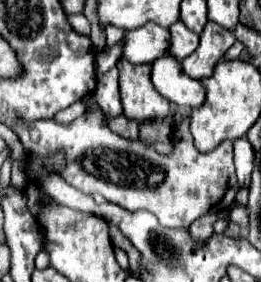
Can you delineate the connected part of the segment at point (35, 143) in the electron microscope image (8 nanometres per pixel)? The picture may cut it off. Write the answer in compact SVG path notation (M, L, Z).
M188 111L184 113L182 125L174 131L172 143L174 143L174 153L172 155L160 155L154 149L140 145L140 141L128 141L122 139L120 135L114 135L108 127L104 127L102 119L98 115L86 115L78 117L72 125L58 125L54 119L46 119L42 123L30 123L30 127L18 127L18 137L24 145L24 149L30 155L40 155L40 157L50 157L58 151L64 153L64 167L60 169L62 177L80 189L86 195L100 193L108 203L120 205L126 211L138 211L146 209L154 213L160 221L162 227L190 227L190 223L206 213L218 213L226 205L230 205L238 193L238 181L234 179L234 159L232 159L232 141L224 141L218 145L214 151L200 153L194 143L192 135L188 131L190 115Z

